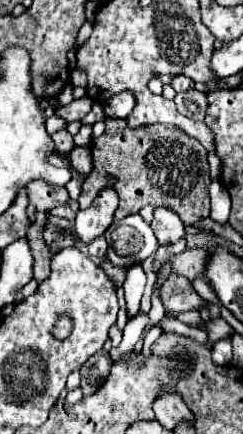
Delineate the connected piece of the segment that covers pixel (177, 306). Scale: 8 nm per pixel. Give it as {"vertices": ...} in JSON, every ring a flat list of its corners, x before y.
{"vertices":[[170,274,170,278,162,286,162,302,166,310,172,312,188,312,208,308,208,300,200,298,200,294,192,288,190,280,178,274]]}

